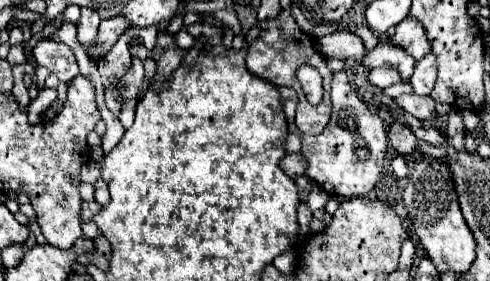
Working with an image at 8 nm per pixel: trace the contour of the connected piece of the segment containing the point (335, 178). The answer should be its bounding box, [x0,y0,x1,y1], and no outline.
[279,70,387,198]

